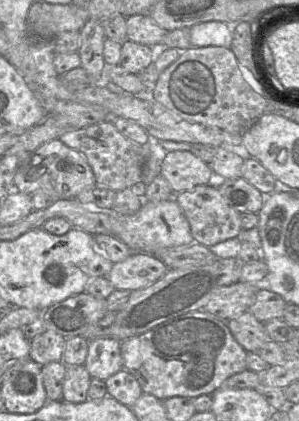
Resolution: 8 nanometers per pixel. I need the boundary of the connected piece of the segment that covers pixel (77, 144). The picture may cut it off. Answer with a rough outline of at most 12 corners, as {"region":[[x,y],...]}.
{"region":[[105,121],[58,139],[86,158],[96,186],[142,181],[148,146]]}

